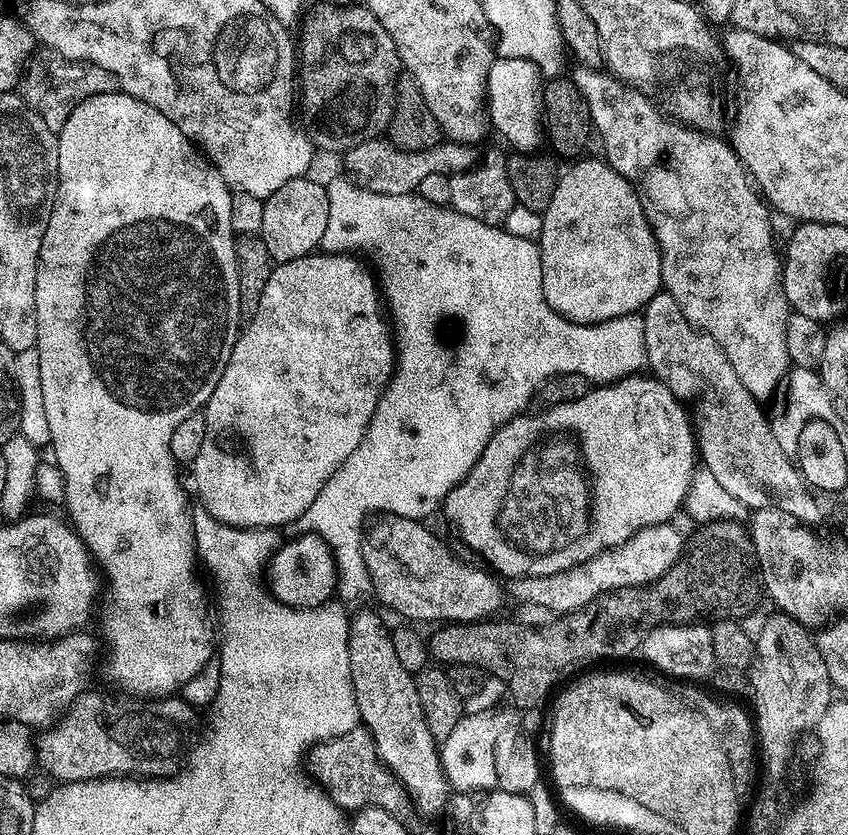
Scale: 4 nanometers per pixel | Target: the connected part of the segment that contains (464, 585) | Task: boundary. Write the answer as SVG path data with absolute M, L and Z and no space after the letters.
M385 515L376 522L376 525L372 524L367 529L363 537L365 566L372 579L372 591L375 598L380 599L390 611L405 616L408 619L405 621L408 622L436 620L435 622L454 624L486 621L497 615L496 611L504 604L504 592L500 589L499 582L501 581L491 571L483 567L471 568L466 561L459 560L430 529L423 528L425 525L419 520Z

